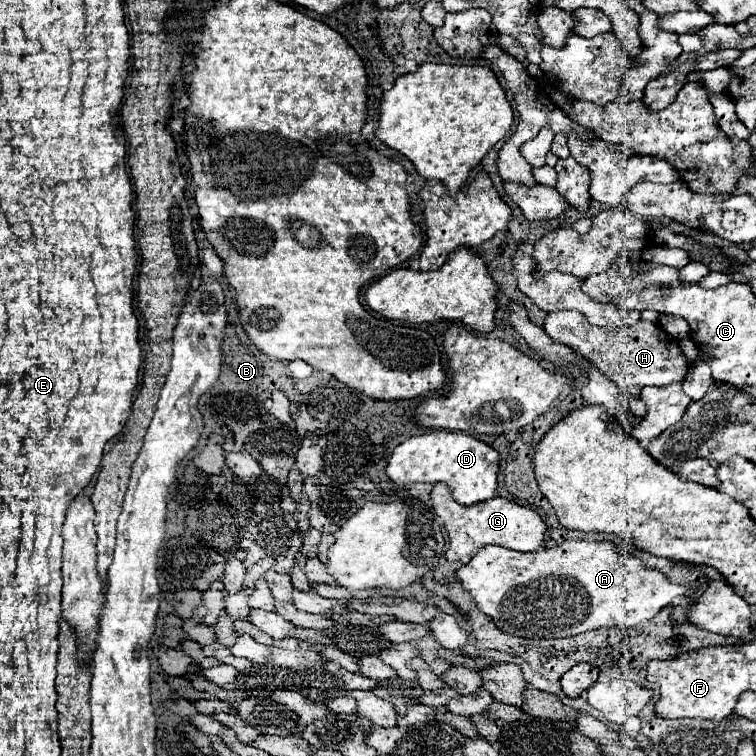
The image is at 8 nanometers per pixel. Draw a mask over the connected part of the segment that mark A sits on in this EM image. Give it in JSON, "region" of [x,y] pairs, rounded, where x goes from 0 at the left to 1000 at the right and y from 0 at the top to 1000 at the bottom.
{"region":[[[747,716],[729,726],[708,731],[684,731],[660,721],[639,724],[631,734],[604,755],[604,766],[631,795],[634,806],[647,813],[663,835],[700,845],[742,845],[784,835],[792,829],[840,829],[866,816],[893,790],[906,784],[906,776],[890,771],[874,755],[856,750],[845,737],[827,737],[811,716]]]}

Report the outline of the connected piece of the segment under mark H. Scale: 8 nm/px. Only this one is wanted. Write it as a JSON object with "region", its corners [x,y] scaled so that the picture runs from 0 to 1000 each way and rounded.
{"region":[[[734,411],[724,417],[718,435],[731,451],[753,456],[779,478],[784,475],[787,485],[821,515],[824,541],[845,553],[851,553],[856,544],[853,533],[848,530],[848,512],[893,509],[909,496],[909,472],[872,427],[843,425],[837,433],[790,433],[776,427],[766,411]]]}

